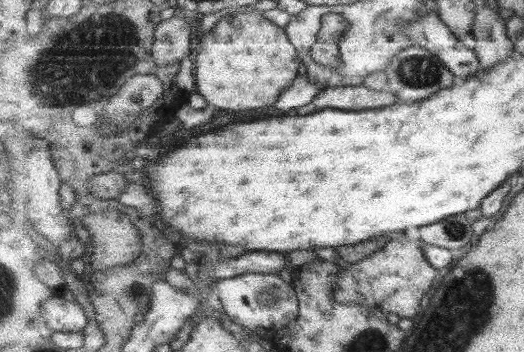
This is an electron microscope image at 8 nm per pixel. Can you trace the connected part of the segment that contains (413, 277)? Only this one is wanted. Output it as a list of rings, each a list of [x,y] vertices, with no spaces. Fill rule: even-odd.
[[[400,236],[392,238],[384,248],[374,252],[360,263],[350,264],[342,270],[340,278],[333,283],[336,303],[356,303],[382,309],[384,313],[395,313],[404,319],[418,315],[424,295],[432,290],[438,271],[428,262],[424,254],[424,243]]]

